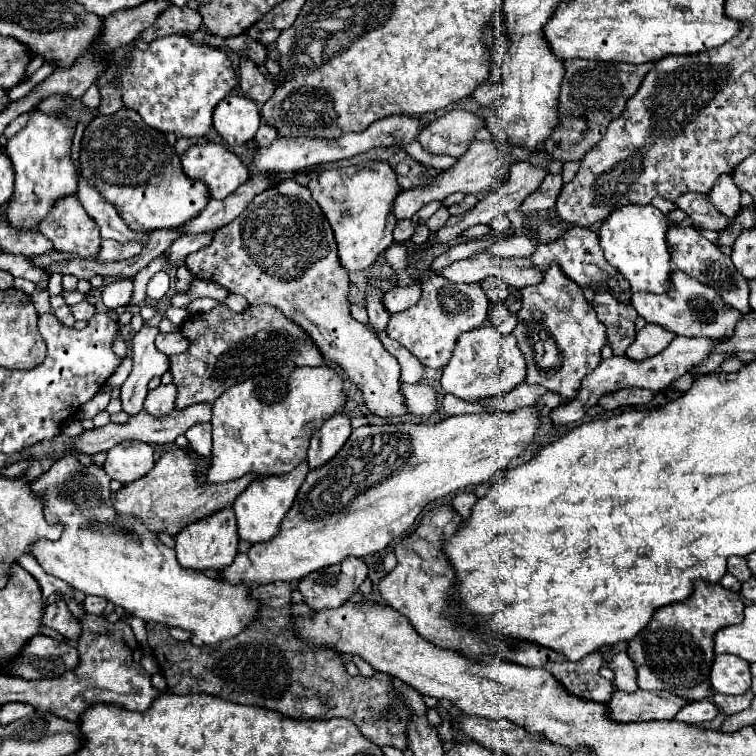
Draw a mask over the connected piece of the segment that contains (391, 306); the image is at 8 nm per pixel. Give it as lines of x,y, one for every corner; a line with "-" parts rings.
412,284
408,288
396,286
396,288
388,290
388,292
384,292
382,302
384,302
388,314
396,314
396,312
402,312
402,310
414,306
418,302
418,298
420,298
420,286

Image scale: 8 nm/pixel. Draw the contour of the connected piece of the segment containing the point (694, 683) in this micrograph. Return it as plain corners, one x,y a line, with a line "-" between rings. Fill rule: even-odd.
694,584
692,598
658,608
650,624
628,642
626,654
636,666
638,686
642,690
666,690
688,702
704,700
710,694
710,666
714,662
714,634
724,626
740,624
744,618
744,602
738,592
726,590
720,584

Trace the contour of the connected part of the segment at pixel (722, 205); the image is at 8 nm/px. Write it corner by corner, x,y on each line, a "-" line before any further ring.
724,174
710,190
710,200
714,208
722,214
726,214
728,220
734,220
734,214
738,214
740,206
740,190
734,186
730,174

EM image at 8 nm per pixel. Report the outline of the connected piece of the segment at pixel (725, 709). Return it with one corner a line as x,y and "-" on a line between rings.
752,688
746,690
742,696
722,696
720,692
716,692
716,694
714,694
714,704
718,706
718,710
720,710
722,714
730,716
730,714
736,714
736,712
746,710
746,708
750,706
752,696
754,696

